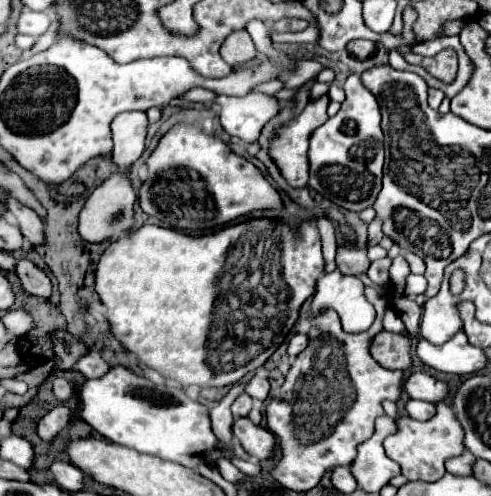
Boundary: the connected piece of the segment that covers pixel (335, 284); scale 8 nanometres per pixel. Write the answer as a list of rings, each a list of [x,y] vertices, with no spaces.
[[[339,270],[327,272],[317,280],[313,310],[333,308],[349,334],[367,330],[375,320],[375,308],[363,296],[363,282],[357,276],[345,276]]]

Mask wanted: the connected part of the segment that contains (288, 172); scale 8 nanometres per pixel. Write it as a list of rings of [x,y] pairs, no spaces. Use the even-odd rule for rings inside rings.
[[[323,94],[317,100],[309,100],[305,110],[297,116],[291,118],[287,124],[279,126],[273,136],[271,136],[271,148],[269,148],[269,158],[279,166],[279,172],[283,174],[283,178],[287,180],[287,184],[291,188],[305,188],[307,186],[307,178],[309,178],[309,162],[307,162],[307,146],[309,146],[309,138],[313,134],[315,128],[319,128],[321,124],[327,122],[327,104],[329,104],[329,96]]]

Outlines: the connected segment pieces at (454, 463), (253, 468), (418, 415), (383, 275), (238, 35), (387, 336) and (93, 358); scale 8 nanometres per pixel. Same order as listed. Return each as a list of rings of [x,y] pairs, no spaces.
[[[465,450],[461,456],[453,456],[447,460],[447,472],[459,474],[459,476],[471,476],[473,462],[475,462],[475,456],[471,456],[471,452]]]
[[[231,458],[231,464],[235,464],[243,474],[259,474],[259,462],[245,462],[245,460],[239,460],[239,458]]]
[[[409,400],[405,404],[405,410],[407,410],[407,416],[411,416],[413,420],[429,420],[435,414],[435,406],[423,400]]]
[[[388,257],[373,261],[367,270],[367,276],[373,283],[384,287],[389,278],[391,263],[392,261]]]
[[[237,30],[237,32],[229,34],[227,40],[221,46],[221,56],[231,66],[239,64],[239,62],[245,62],[247,58],[251,58],[255,54],[257,54],[255,44],[245,30]]]
[[[379,332],[369,346],[371,356],[389,370],[407,370],[411,366],[411,338],[405,334]]]
[[[89,352],[89,354],[85,354],[83,358],[79,358],[79,360],[75,362],[73,370],[81,372],[85,378],[99,378],[99,376],[103,376],[103,372],[109,370],[109,366],[107,366],[107,362],[101,358],[99,352]]]

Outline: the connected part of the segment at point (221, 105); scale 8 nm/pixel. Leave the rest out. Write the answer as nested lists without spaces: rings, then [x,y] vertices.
[[[247,94],[243,98],[217,96],[213,104],[219,108],[223,130],[243,142],[255,142],[265,122],[279,112],[279,102],[269,94]]]

